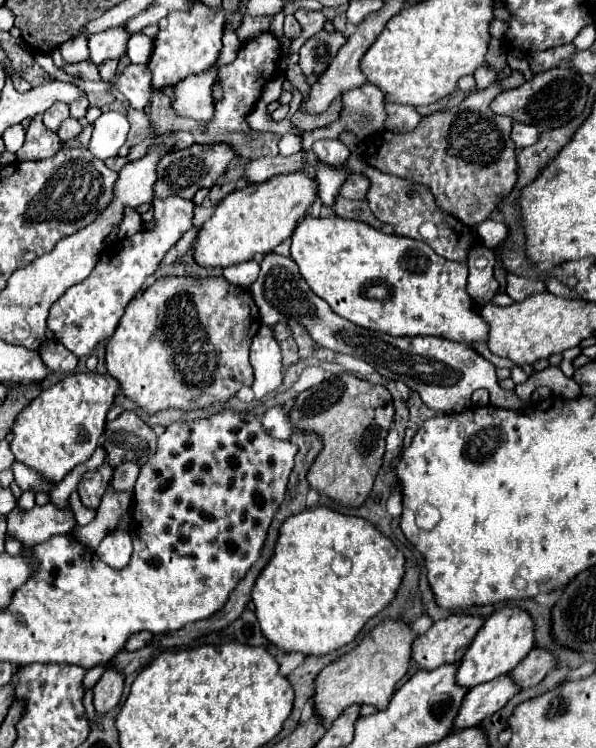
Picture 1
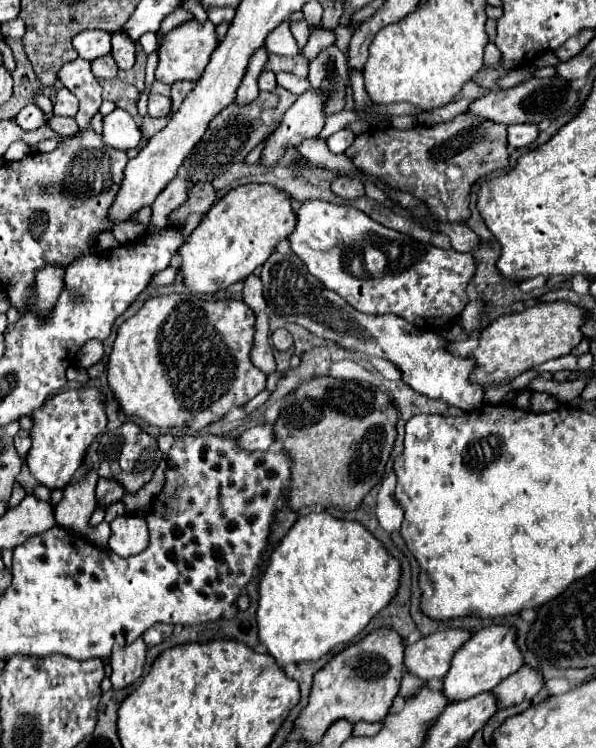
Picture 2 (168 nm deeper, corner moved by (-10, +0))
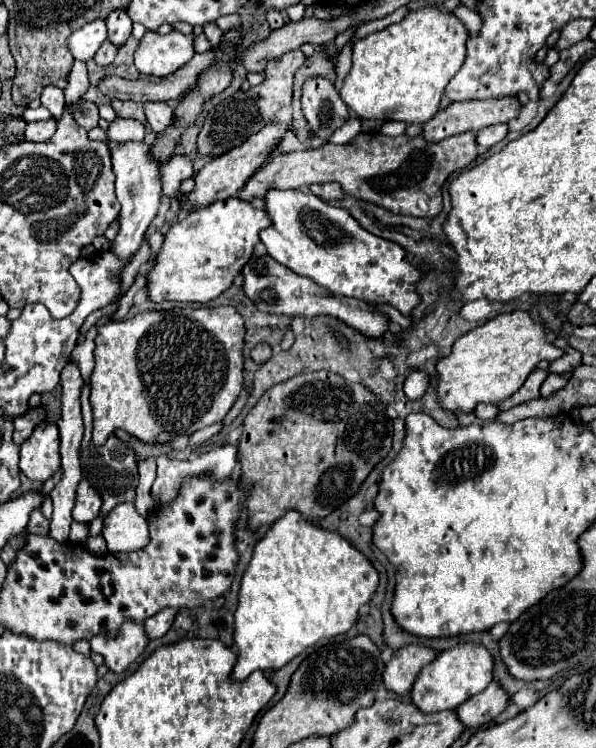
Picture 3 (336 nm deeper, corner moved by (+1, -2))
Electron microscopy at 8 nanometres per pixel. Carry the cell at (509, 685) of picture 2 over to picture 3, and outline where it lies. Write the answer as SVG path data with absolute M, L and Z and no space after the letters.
M493 681L485 691L469 697L461 707L457 707L457 717L465 723L465 727L479 727L505 711L509 701L511 695L497 681Z

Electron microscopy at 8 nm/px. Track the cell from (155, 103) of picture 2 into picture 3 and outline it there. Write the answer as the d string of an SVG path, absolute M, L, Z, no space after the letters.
M149 101L143 107L145 107L147 123L151 125L151 129L155 133L161 133L163 129L167 129L171 125L173 111L171 111L171 107L167 103L163 103L163 101Z

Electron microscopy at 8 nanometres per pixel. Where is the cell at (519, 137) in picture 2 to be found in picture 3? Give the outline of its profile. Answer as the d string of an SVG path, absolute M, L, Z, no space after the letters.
M493 125L493 127L485 127L477 133L477 143L481 145L481 149L489 149L493 145L497 145L499 141L503 141L509 133L509 125Z

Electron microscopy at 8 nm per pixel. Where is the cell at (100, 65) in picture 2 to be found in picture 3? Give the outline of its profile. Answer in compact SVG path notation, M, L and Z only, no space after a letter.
M105 41L105 43L101 45L101 49L95 53L95 63L97 63L97 65L107 67L107 65L111 65L111 63L113 63L115 55L117 55L117 47L115 47L113 43Z

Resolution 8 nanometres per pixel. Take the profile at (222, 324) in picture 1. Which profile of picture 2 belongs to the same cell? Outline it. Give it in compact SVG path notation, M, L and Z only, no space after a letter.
M172 293L172 295L158 295L158 297L150 297L142 309L126 319L120 327L118 327L118 335L116 335L116 341L114 341L114 347L112 347L112 353L110 353L110 359L108 359L108 387L114 395L114 399L118 401L120 409L124 415L136 415L140 417L142 421L146 421L148 425L152 427L164 427L164 429L170 429L170 427L190 427L190 429L204 429L206 425L218 421L220 417L224 417L232 407L242 407L244 403L248 403L254 395L258 395L264 385L266 385L266 375L256 369L250 361L250 349L252 349L252 343L254 343L254 321L256 321L256 315L254 311L244 303L244 301L200 301L200 299L182 299L180 293Z

